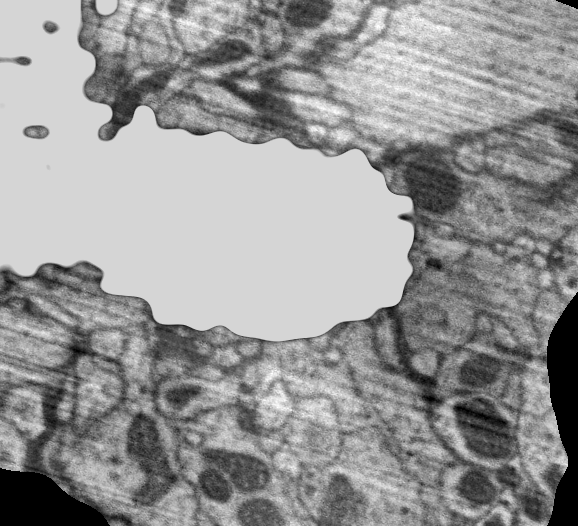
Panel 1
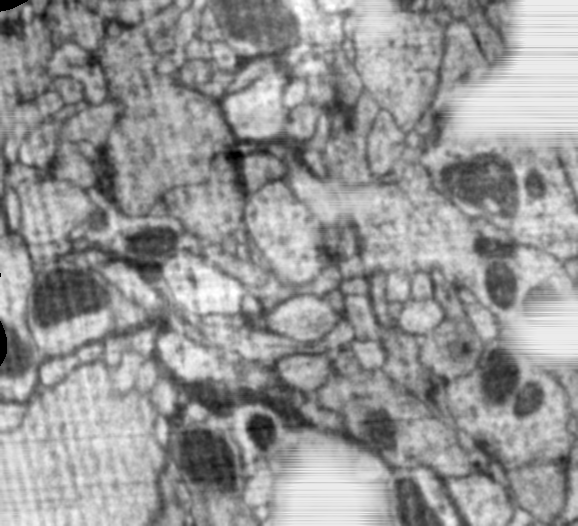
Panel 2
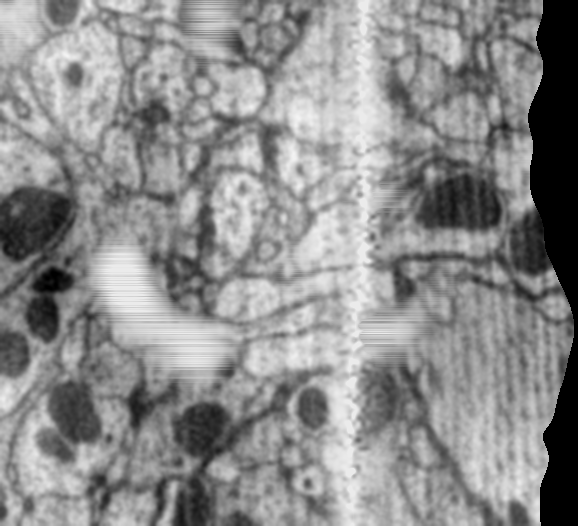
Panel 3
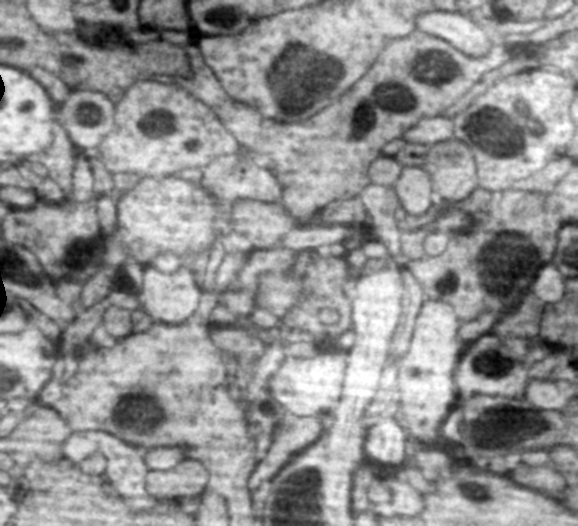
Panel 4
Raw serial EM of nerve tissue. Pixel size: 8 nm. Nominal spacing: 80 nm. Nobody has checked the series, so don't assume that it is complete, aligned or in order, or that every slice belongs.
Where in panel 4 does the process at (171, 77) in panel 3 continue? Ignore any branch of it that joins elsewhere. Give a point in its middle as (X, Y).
(161, 214)

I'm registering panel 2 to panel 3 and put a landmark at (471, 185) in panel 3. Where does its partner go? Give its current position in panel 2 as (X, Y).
(58, 281)

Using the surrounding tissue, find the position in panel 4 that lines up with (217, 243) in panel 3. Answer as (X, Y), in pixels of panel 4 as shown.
(322, 273)

